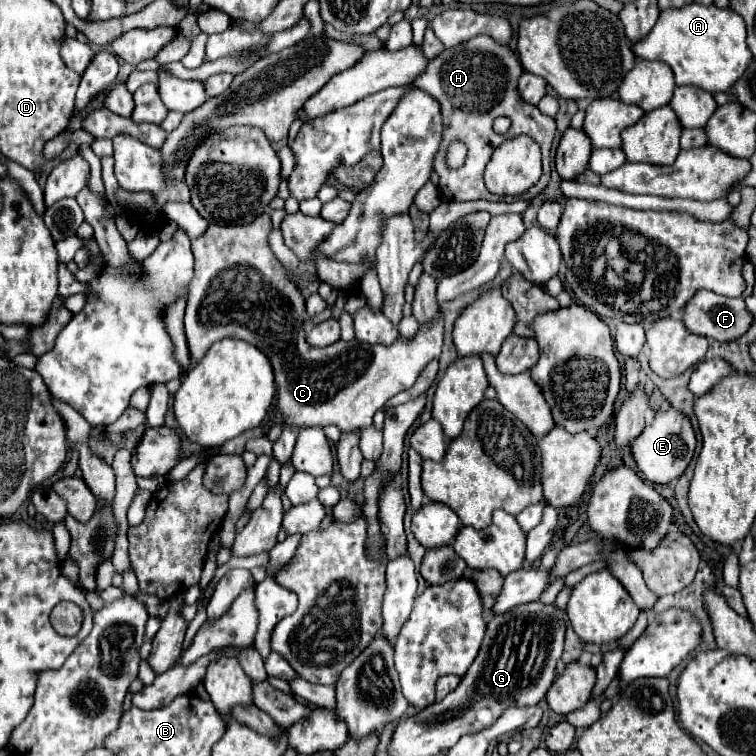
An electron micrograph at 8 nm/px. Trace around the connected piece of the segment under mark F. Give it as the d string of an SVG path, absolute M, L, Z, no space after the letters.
M712 291L696 293L696 297L684 309L684 325L686 325L686 329L690 329L696 335L704 335L708 339L722 341L722 343L740 339L750 329L752 319L754 317L746 309L746 303L744 303L742 297L740 299L726 299L726 297L720 297L720 295L712 293Z

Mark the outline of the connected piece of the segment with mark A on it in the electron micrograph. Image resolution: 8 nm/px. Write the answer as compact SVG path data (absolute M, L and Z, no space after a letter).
M690 3L680 9L674 7L664 9L652 31L644 35L640 41L632 43L632 51L640 59L658 59L670 65L674 73L674 81L678 85L698 85L708 93L728 91L730 85L744 75L744 69L748 69L748 59L752 61L752 53L746 45L746 25L742 17L732 9L718 9L716 5L698 5L698 3Z

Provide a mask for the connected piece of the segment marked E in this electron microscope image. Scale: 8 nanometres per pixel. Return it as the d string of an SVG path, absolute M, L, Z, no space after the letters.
M668 409L656 413L652 425L648 425L644 433L632 443L632 457L636 459L638 469L644 473L648 481L664 485L682 477L682 473L686 471L688 463L694 457L694 449L696 449L696 435L688 417L676 409Z

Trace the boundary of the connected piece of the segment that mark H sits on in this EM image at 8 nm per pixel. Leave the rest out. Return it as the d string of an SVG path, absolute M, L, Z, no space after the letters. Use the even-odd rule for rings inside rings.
M478 35L468 41L458 43L452 49L444 49L434 59L428 61L424 73L414 79L412 85L418 89L428 91L442 109L442 143L434 157L434 171L440 175L438 191L444 201L460 203L460 201L474 201L474 199L488 199L488 201L516 201L516 199L534 199L550 181L550 147L556 133L556 123L552 117L544 117L536 105L526 103L516 85L510 85L510 77L522 75L522 65L518 61L518 55L510 49L510 45L500 45L488 35ZM496 117L508 117L512 121L510 129L504 135L494 133L492 123ZM512 133L528 133L532 139L542 147L542 177L540 181L524 191L522 195L514 197L496 197L488 193L484 185L484 165L488 163L488 157L492 155L492 149L512 137ZM454 139L462 139L468 145L468 157L466 163L460 169L448 169L446 167L446 149L448 143Z

